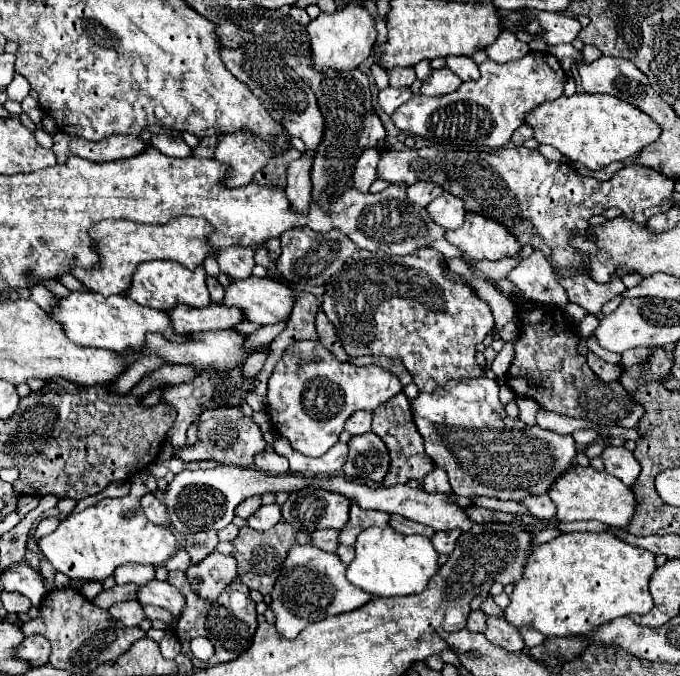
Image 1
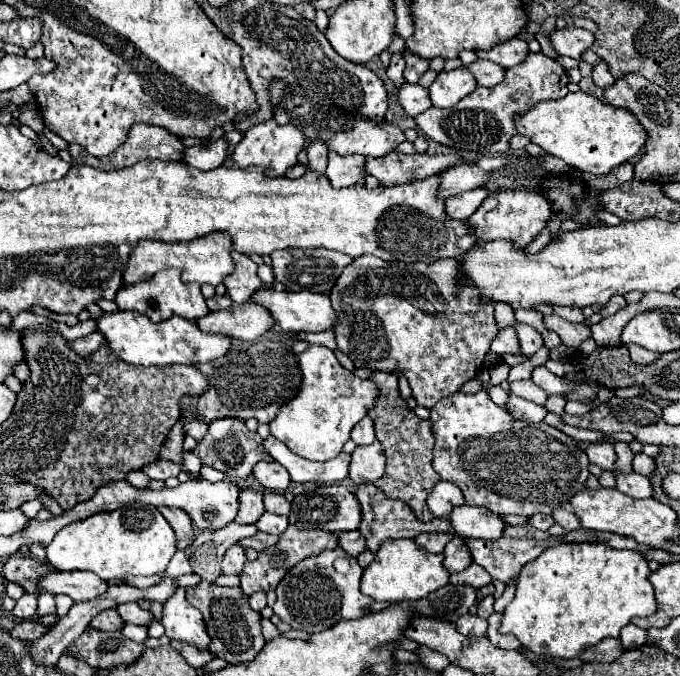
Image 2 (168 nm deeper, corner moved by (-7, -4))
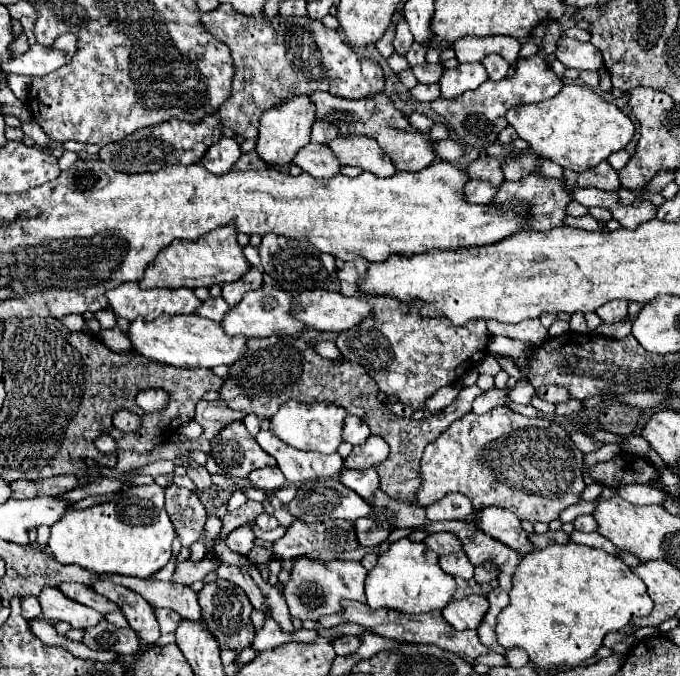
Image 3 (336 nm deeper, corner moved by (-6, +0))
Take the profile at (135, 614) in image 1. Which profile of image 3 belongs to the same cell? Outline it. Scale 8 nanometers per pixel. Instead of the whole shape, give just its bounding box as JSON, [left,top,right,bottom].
[38,587,104,629]

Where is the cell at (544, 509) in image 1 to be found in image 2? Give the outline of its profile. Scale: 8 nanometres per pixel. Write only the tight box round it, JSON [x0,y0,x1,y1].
[551,509,581,531]

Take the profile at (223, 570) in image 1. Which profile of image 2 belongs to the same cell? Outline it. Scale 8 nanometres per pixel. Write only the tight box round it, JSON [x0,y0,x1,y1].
[221,545,245,575]

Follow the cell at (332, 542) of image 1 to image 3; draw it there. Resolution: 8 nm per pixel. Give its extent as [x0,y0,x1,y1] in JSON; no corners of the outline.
[356,517,390,547]

